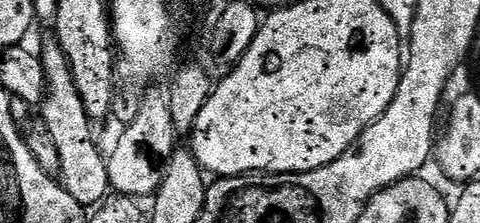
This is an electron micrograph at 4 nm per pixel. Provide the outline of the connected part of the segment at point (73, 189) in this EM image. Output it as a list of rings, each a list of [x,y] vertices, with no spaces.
[[[49,38],[40,47],[44,78],[46,79],[46,95],[42,97],[40,118],[48,126],[48,134],[52,134],[52,142],[56,142],[56,150],[60,153],[60,170],[58,176],[62,189],[76,202],[83,206],[97,206],[106,199],[111,191],[108,178],[107,157],[102,156],[98,144],[94,141],[92,121],[84,110],[84,102],[80,102],[80,94],[76,90],[76,82],[72,78],[72,70],[64,50],[57,39]]]

